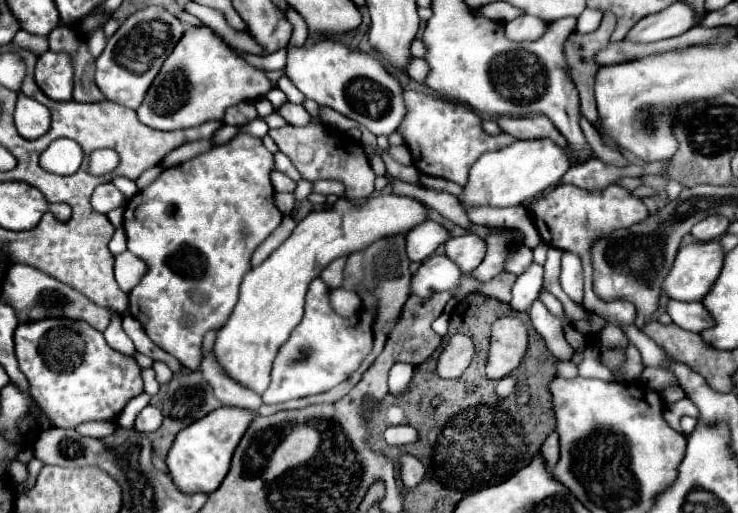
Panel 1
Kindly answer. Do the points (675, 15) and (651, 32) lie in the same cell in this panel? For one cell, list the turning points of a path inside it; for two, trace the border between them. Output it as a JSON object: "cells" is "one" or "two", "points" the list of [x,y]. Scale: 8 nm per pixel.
{"cells":"one","points":[[663,24]]}

